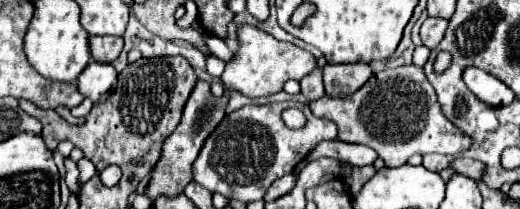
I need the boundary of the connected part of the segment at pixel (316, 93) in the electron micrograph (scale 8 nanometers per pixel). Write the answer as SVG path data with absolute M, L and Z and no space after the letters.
M317 67L311 75L305 75L301 79L301 93L307 97L307 101L319 99L325 95L323 91L323 79L321 79L321 69Z

